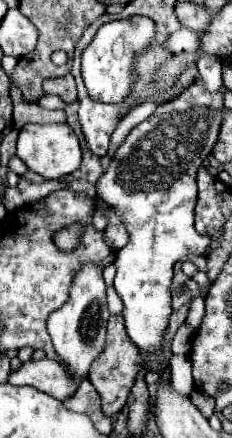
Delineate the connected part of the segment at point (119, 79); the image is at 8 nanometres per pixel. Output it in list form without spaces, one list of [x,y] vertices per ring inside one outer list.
[[[133,16],[125,20],[105,22],[91,44],[83,52],[83,82],[93,100],[106,104],[118,104],[129,94],[137,80],[135,64],[139,62],[143,50],[151,46],[155,38],[155,22],[145,16]]]

